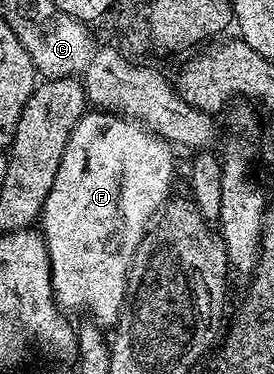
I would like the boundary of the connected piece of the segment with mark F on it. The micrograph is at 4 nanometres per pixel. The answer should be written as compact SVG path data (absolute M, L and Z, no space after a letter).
M102 109L88 110L79 118L65 145L53 189L49 189L41 216L41 234L51 262L51 284L60 308L68 312L88 311L92 315L88 316L99 325L115 323L122 311L124 314L127 274L135 250L148 238L147 226L151 218L158 211L160 214L172 198L175 155L171 150L173 147L168 140L136 123L134 119L113 115Z

